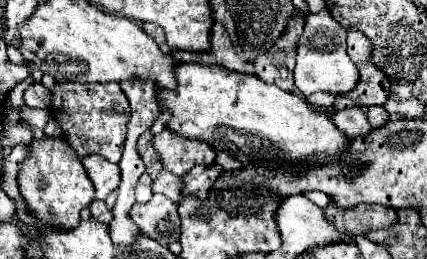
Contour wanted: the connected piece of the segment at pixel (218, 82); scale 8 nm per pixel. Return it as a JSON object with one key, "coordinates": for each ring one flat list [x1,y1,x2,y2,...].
{"coordinates":[[186,62,176,66,176,82,174,90,158,86,156,92,160,110,172,114,166,128,176,130,184,138,208,142,240,162,262,158,296,160,318,152,344,152,348,148,346,134,334,126,328,112,314,112,302,96,264,84,258,76,230,72,214,64]]}

